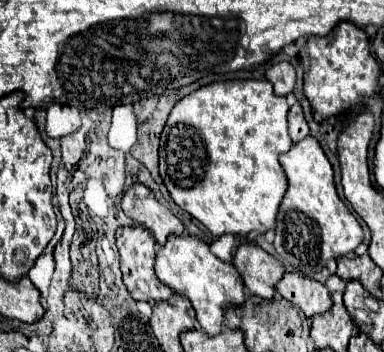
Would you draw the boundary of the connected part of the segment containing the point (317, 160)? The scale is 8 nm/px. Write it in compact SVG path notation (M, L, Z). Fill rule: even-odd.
M306 136L280 156L288 188L276 218L274 248L282 262L304 276L314 276L324 262L334 256L346 256L362 242L362 226L336 194L334 172L316 138Z

